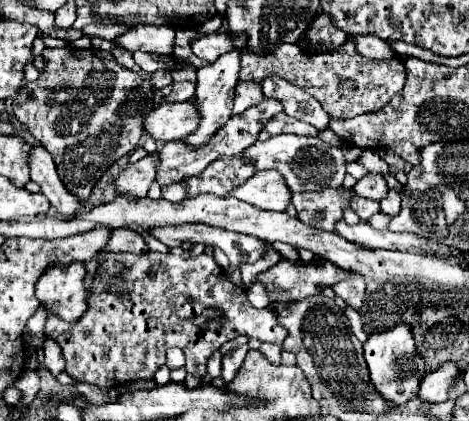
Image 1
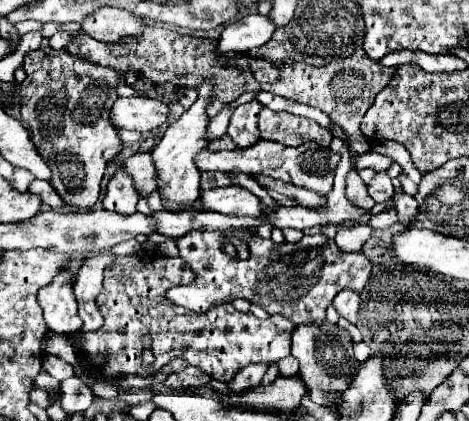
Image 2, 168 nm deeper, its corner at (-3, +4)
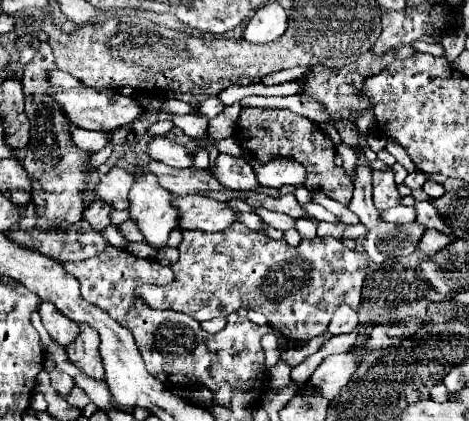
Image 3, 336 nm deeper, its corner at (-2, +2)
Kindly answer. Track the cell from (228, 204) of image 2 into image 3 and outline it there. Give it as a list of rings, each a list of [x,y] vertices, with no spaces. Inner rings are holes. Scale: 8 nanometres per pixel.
[[[201,195],[173,197],[171,205],[179,211],[179,229],[201,229],[207,233],[223,231],[231,223],[235,223],[237,211],[233,211],[227,203],[213,201]]]

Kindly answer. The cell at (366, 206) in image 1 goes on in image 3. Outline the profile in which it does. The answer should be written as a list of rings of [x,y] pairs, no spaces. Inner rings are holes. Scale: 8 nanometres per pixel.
[[[243,107],[237,119],[237,133],[239,145],[253,155],[257,161],[267,163],[275,157],[287,157],[299,161],[307,171],[305,185],[309,189],[321,189],[327,197],[349,205],[353,187],[345,177],[345,171],[333,163],[335,159],[335,145],[333,141],[321,131],[321,127],[305,117],[299,117],[287,109],[257,109],[257,107]]]

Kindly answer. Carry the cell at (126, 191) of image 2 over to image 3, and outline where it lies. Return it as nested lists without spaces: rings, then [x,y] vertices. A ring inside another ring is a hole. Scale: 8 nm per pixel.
[[[93,201],[91,205],[85,207],[81,221],[89,223],[95,231],[101,231],[109,225],[109,213],[111,213],[109,205],[101,205],[101,201]]]

